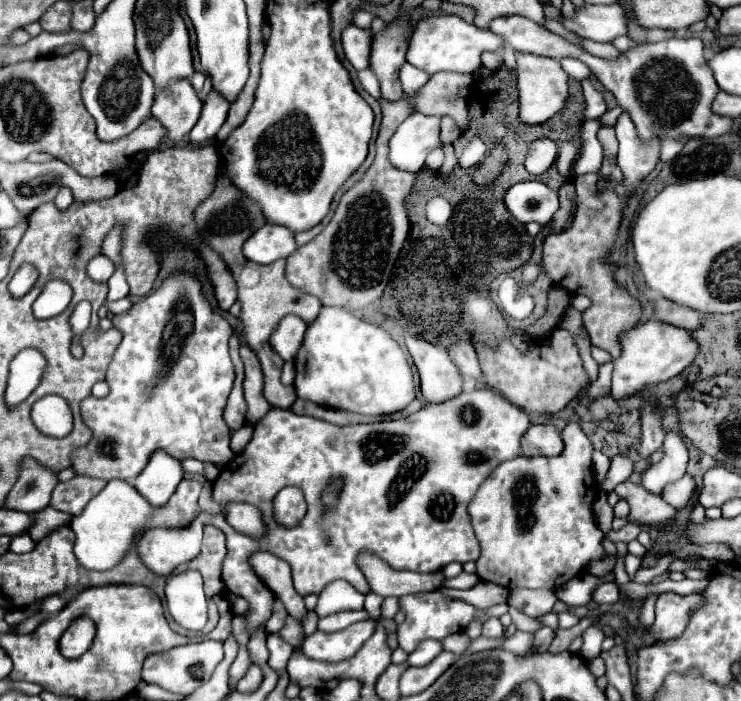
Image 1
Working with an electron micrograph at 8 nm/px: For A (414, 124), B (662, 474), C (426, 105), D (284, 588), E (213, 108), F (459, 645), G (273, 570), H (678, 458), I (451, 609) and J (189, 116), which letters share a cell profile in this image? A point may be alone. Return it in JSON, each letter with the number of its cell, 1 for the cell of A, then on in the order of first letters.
{"A":1,"B":2,"C":3,"D":4,"E":5,"F":6,"G":4,"H":2,"I":7,"J":8}

